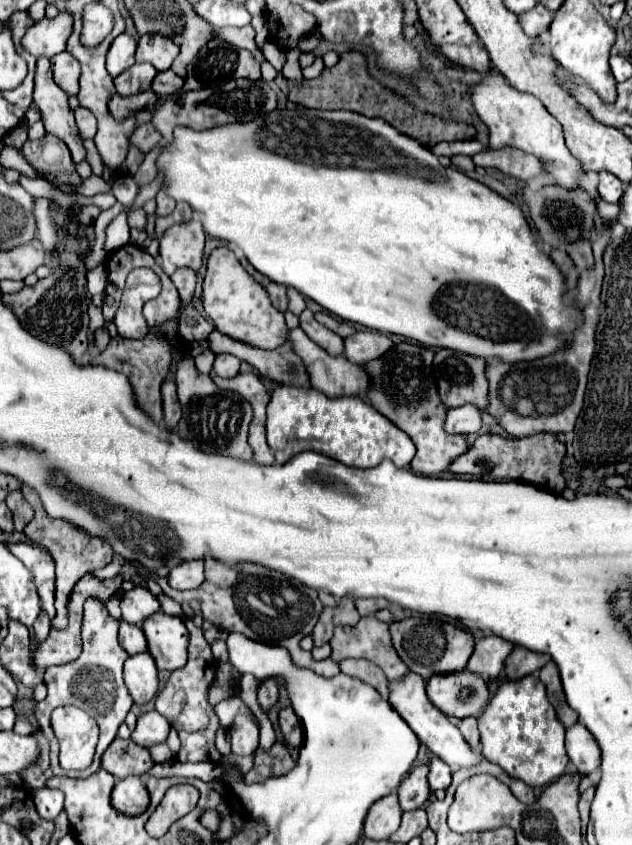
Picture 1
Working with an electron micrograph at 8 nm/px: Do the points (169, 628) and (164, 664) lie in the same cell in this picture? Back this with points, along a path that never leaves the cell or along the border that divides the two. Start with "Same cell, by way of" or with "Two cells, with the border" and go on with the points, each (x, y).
Same cell, by way of (175, 650)

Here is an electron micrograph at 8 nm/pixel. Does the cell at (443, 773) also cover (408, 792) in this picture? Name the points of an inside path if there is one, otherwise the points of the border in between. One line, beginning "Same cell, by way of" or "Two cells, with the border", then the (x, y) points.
Two cells, with the border (428, 765), (430, 769), (428, 776), (428, 784), (430, 790), (433, 792)

